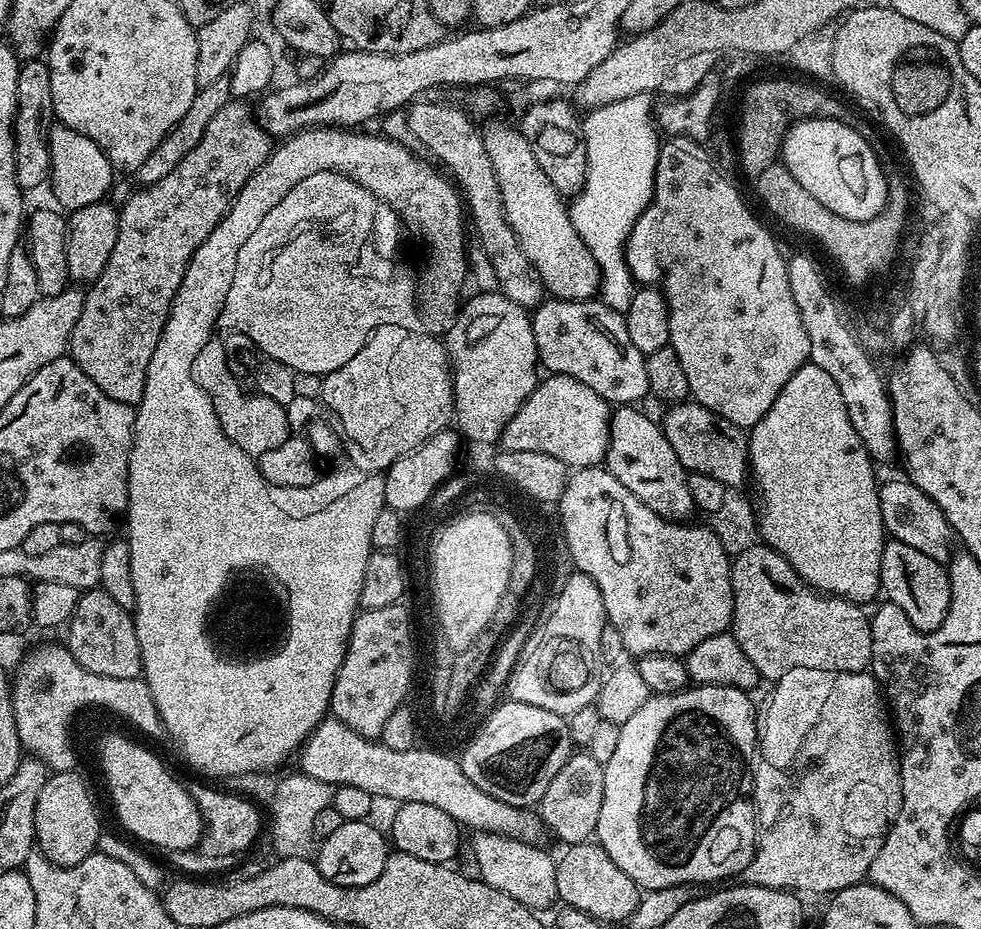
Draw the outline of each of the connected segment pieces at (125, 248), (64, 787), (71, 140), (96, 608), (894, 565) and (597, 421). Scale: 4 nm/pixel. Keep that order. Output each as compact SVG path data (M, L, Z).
M230 99L210 120L194 150L190 150L170 174L153 184L137 187L119 209L118 242L114 242L114 250L110 250L106 270L102 270L100 277L84 292L82 315L68 343L68 352L72 360L82 366L82 374L86 374L86 378L90 378L102 394L118 402L139 405L146 386L150 358L154 358L154 350L162 338L164 323L172 309L172 299L178 286L182 286L182 278L194 250L206 242L242 186L246 186L249 178L274 151L273 137L258 123L253 109L244 104L247 103L243 99Z
M76 770L52 772L42 786L42 794L38 794L38 802L34 806L35 843L50 863L61 868L74 866L91 852L97 851L102 833L92 792L78 773Z
M59 122L53 123L48 141L52 167L50 189L57 200L55 203L64 210L101 203L109 195L114 181L114 169L104 151L90 142L86 134L78 134L78 130L70 130L70 126Z
M97 586L81 591L78 606L74 606L74 614L68 619L66 633L68 641L66 647L68 653L90 674L102 674L102 678L137 678L143 673L142 654L138 646L138 634L136 633L136 621L132 612L122 610L110 594L106 594L104 589Z
M889 539L882 550L882 566L880 567L880 587L887 603L898 606L906 618L910 618L910 626L920 632L933 632L942 626L946 618L946 610L950 610L950 582L947 567L941 561L922 554L922 550L914 550L914 546L906 546L906 542Z
M545 375L526 402L510 418L498 441L506 452L534 450L558 458L569 469L595 468L605 463L613 409L590 386L569 376Z

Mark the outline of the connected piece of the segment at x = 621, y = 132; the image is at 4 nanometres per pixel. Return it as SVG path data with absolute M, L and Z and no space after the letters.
M634 94L634 98L622 98L622 102L614 102L613 104L602 106L601 108L591 109L591 111L583 117L582 123L584 125L584 141L586 142L586 162L588 163L586 182L578 195L571 197L570 203L568 204L570 222L574 222L574 230L578 230L578 238L582 238L582 242L586 242L586 250L590 250L590 254L594 254L594 262L598 262L601 283L600 298L604 301L604 304L610 306L612 310L622 314L630 308L631 299L637 290L635 280L628 269L624 247L630 238L630 232L634 230L634 222L638 222L638 218L644 213L648 203L652 201L652 195L656 189L656 167L658 166L662 140L661 137L656 137L658 128L654 123L654 103L652 104L652 100L653 97L649 94Z

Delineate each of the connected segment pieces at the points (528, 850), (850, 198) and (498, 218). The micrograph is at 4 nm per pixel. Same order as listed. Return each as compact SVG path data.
M478 832L471 838L473 839L472 856L476 859L477 870L480 871L477 872L479 879L486 881L490 886L501 888L503 892L510 894L510 898L522 902L522 906L533 910L548 908L552 903L557 903L556 860L553 857L548 857L543 852L543 847L527 844L526 842L518 842L514 838L506 838L502 834L494 834L493 832Z
M831 119L797 120L784 136L782 163L822 205L842 217L865 224L888 201L888 183L874 150L855 127Z
M420 103L407 105L408 128L412 131L413 138L429 152L427 155L433 161L441 160L452 171L451 179L463 195L470 213L471 227L472 224L476 227L476 236L480 239L480 248L492 263L495 287L506 298L510 298L510 302L518 302L518 306L535 310L546 299L544 283L542 278L538 278L538 270L530 266L530 258L522 254L522 246L518 246L518 238L514 230L510 230L510 222L506 222L498 178L494 178L494 166L490 166L490 157L486 154L484 137L478 124L476 128L477 121L467 111L464 113L452 104Z

